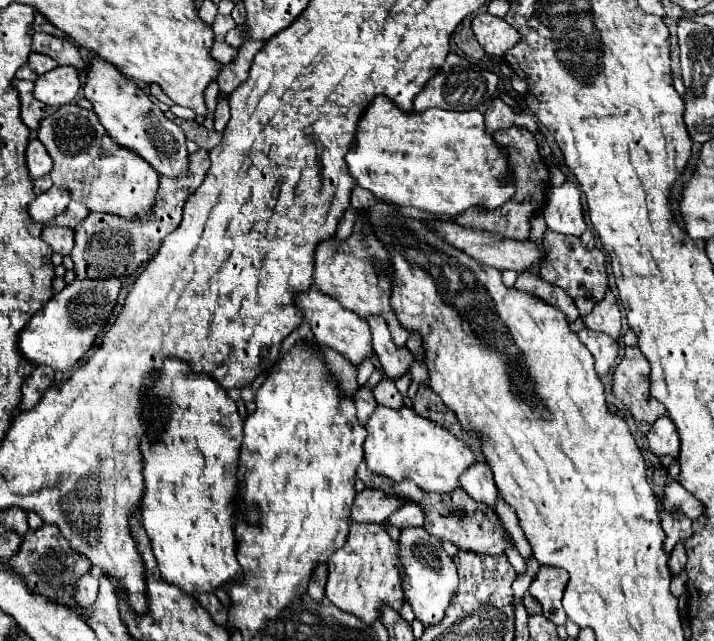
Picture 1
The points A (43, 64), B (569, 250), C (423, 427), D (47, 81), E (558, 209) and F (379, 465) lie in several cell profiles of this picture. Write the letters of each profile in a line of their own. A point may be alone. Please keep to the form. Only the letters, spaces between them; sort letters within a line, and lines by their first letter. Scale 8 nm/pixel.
A
B
C F
D
E

